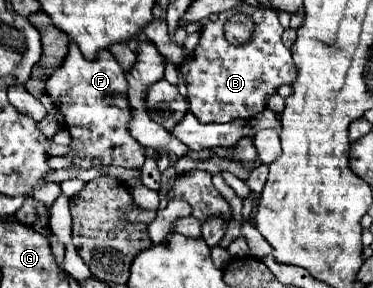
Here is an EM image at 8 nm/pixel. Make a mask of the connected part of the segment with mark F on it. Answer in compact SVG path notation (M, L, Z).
M70 43L68 55L50 79L46 81L46 95L64 117L64 125L72 137L68 153L50 159L50 169L90 169L96 165L116 165L126 169L140 169L144 165L144 147L130 135L130 107L128 83L124 69L110 51L100 51L94 61L84 59L76 43Z

